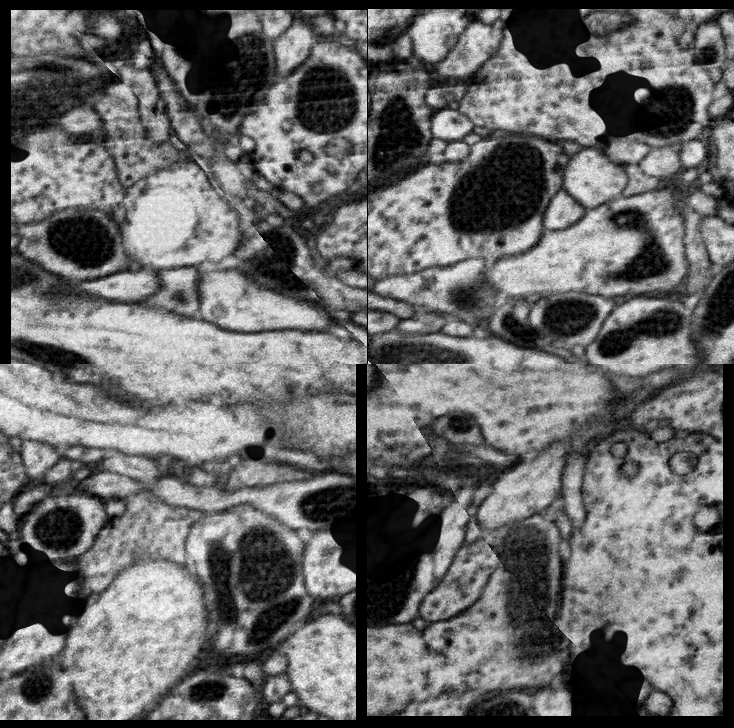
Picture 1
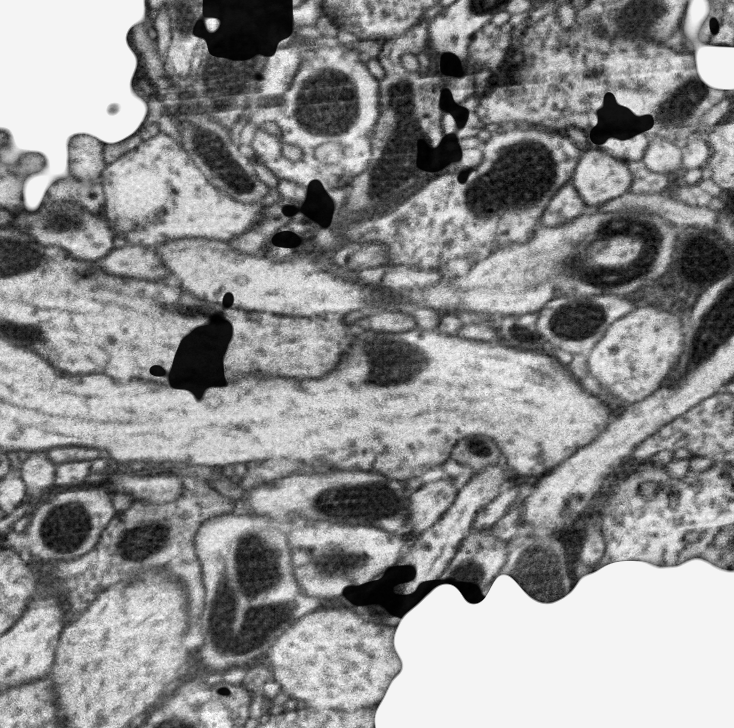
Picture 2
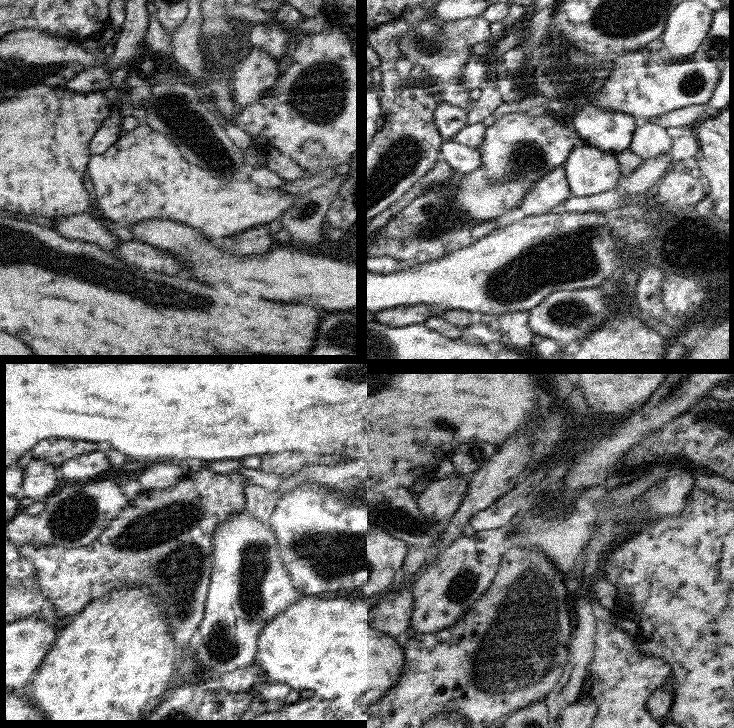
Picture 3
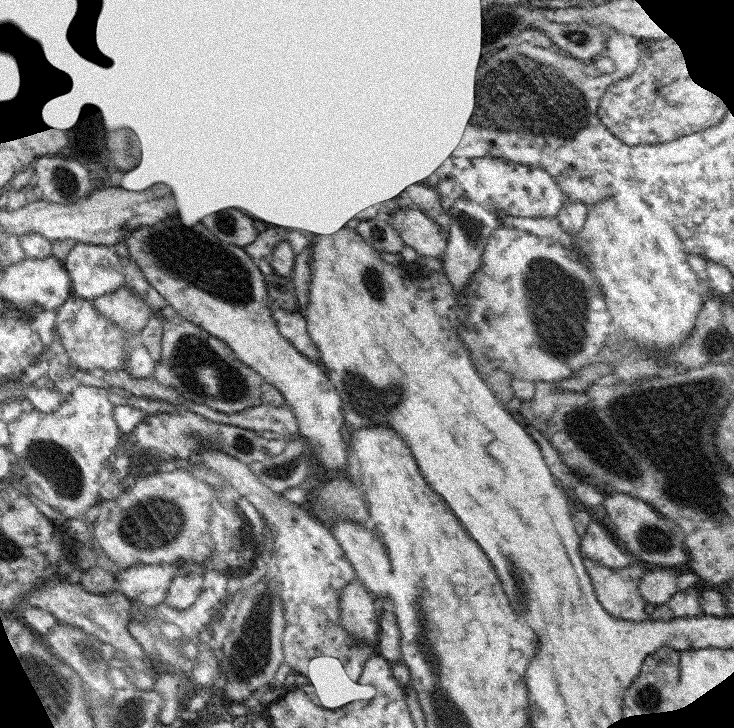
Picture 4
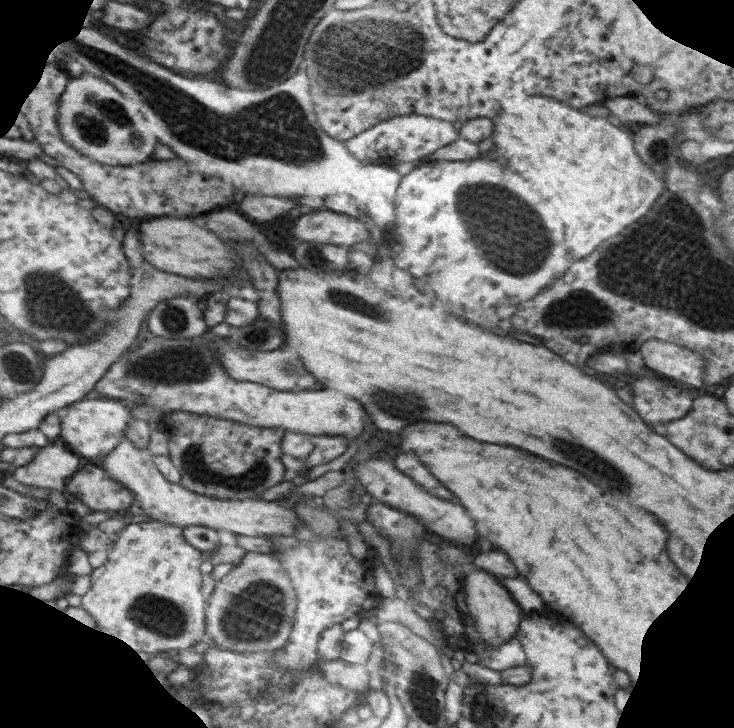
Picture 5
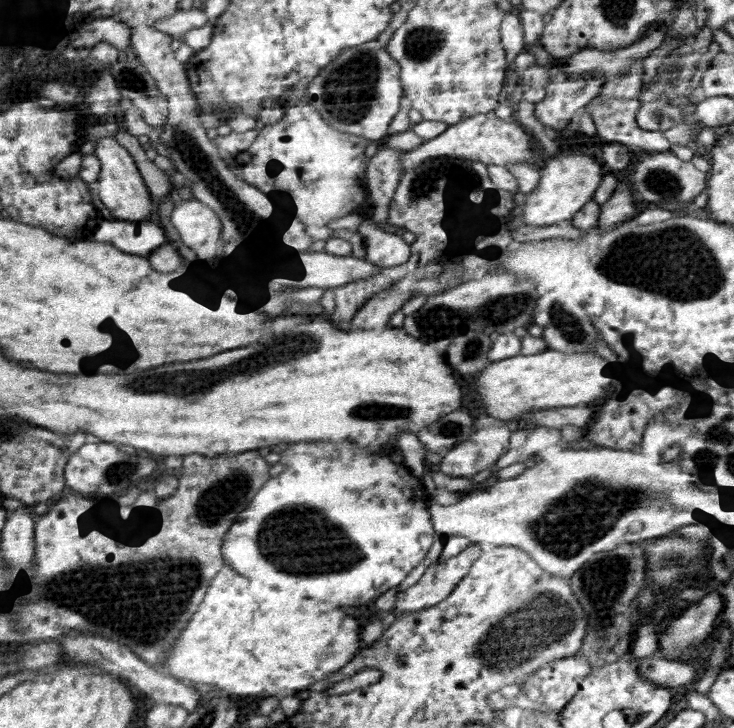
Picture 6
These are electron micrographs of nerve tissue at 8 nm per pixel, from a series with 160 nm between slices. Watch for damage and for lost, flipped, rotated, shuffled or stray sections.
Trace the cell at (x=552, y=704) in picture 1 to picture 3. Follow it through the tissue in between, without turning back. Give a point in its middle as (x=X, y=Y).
(x=572, y=726)

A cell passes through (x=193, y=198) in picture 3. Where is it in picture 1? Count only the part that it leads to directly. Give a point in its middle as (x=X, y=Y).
(x=175, y=219)

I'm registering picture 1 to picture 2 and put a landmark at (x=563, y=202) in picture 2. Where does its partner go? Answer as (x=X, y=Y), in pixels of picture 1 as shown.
(x=555, y=200)

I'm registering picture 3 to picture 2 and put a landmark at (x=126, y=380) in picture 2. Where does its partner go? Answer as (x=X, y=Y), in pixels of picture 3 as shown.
(x=132, y=372)

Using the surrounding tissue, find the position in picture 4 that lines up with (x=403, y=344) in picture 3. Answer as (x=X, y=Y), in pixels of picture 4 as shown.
(x=334, y=336)

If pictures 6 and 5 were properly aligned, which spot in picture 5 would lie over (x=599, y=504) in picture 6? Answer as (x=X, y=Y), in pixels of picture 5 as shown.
(x=230, y=130)

